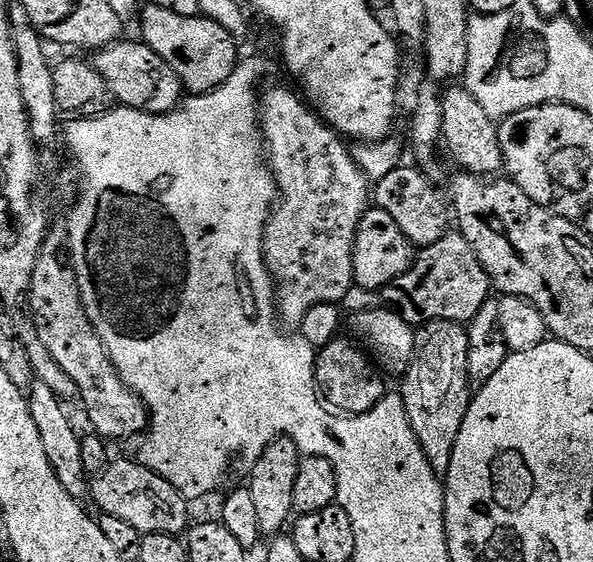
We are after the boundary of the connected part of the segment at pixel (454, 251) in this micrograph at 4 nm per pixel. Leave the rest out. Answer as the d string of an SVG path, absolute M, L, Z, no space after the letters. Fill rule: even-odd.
M458 231L445 232L438 243L421 248L411 269L395 282L395 289L395 308L405 322L413 321L413 326L416 327L429 321L471 323L480 308L490 301L490 278L474 255L470 243L466 243L466 239Z

